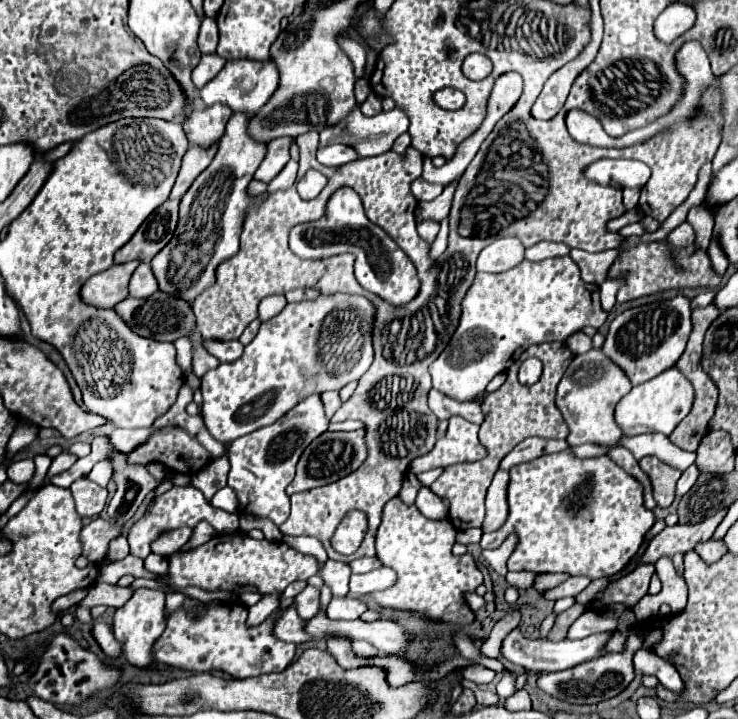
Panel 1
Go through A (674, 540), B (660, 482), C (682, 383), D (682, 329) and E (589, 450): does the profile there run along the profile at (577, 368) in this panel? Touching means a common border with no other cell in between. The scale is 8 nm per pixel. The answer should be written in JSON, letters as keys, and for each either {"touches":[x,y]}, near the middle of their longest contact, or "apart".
{"A":"apart","B":{"touches":[650,482]},"C":{"touches":[614,412]},"D":{"touches":[617,366]},"E":{"touches":[590,443]}}

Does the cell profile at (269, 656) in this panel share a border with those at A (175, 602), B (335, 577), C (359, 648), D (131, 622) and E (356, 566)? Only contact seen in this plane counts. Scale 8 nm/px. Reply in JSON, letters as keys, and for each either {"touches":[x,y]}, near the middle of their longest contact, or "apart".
{"A":{"touches":[177,610]},"B":"apart","C":"apart","D":{"touches":[155,641]},"E":"apart"}

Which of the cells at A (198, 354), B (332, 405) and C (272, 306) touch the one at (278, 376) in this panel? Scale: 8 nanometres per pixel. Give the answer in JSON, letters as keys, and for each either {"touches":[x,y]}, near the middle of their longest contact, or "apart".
{"A":{"touches":[211,368]},"B":{"touches":[329,391]},"C":{"touches":[275,315]}}

